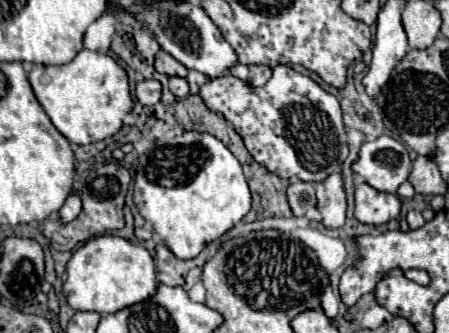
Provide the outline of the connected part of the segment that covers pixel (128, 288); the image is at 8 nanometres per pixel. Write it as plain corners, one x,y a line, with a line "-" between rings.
101,235
77,249
67,263
67,281
63,285
63,293
75,311
109,315
151,299
157,293
157,287
157,267
143,245
133,245
119,235

